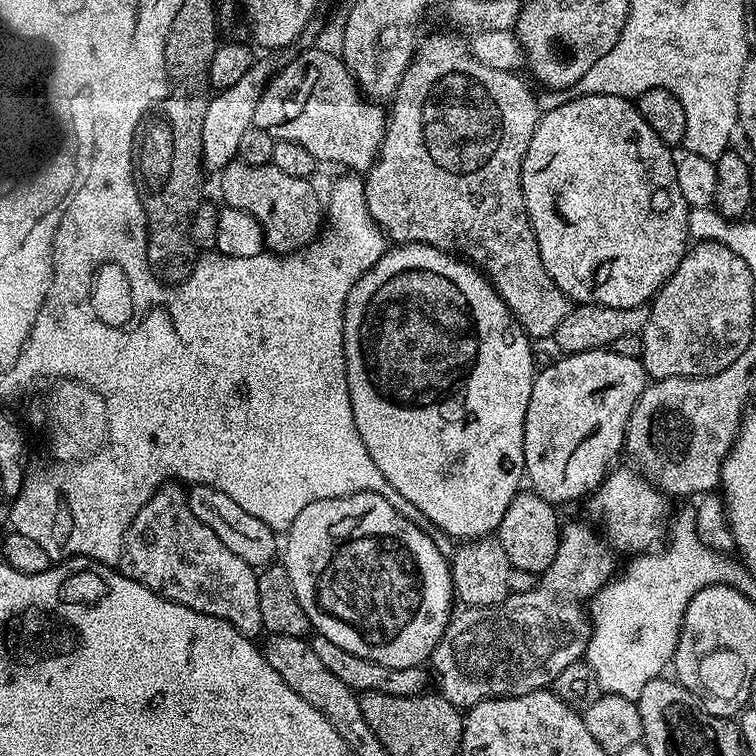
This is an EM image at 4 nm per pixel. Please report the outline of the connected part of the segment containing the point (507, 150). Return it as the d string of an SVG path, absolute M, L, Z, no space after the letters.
M455 31L436 32L433 36L428 36L419 41L416 55L413 56L406 74L400 80L400 85L396 87L395 96L391 97L392 112L386 118L384 130L384 141L380 147L380 153L376 156L375 162L368 169L363 177L365 188L366 206L372 215L372 221L383 229L384 235L389 241L397 245L402 244L429 244L435 248L441 248L443 252L459 254L470 264L475 264L481 269L488 280L496 288L506 306L516 317L517 324L528 333L529 337L536 336L551 337L552 332L566 318L570 301L561 288L546 274L546 266L542 266L542 254L538 252L538 242L534 238L532 223L526 210L524 201L524 191L522 190L522 162L526 158L526 150L530 146L530 138L534 138L534 130L538 126L541 118L540 107L536 101L537 93L531 92L522 81L519 80L515 71L496 70L491 66L486 66L480 62L472 53L469 41L463 35Z

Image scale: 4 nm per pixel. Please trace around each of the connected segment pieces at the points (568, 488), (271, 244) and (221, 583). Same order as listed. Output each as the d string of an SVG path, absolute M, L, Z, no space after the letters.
M595 348L589 352L564 354L553 364L536 373L530 390L530 402L524 419L524 470L531 491L537 492L553 506L568 504L587 492L595 493L604 483L613 467L612 459L621 455L626 426L636 400L646 387L643 363L634 357L623 357L608 348Z
M239 158L230 161L225 168L219 169L218 176L220 176L220 192L224 195L223 203L229 208L246 210L246 214L256 219L264 231L265 245L273 253L287 254L301 251L321 235L320 223L325 223L326 212L322 207L322 196L320 200L319 194L312 189L311 179L286 174L278 170L271 162L248 164Z
M179 483L165 484L138 510L124 535L118 568L168 600L230 622L246 637L256 638L264 628L262 610L258 610L257 573L232 553L210 526L194 518Z

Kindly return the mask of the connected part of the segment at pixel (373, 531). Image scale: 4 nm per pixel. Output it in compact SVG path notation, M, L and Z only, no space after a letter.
M355 492L342 498L322 498L318 502L310 502L298 518L289 526L286 539L282 544L282 563L290 574L290 582L294 586L294 594L298 594L298 602L302 602L302 610L306 610L308 623L319 635L330 638L342 650L350 650L350 654L358 654L358 658L366 658L370 662L378 662L391 668L415 668L423 665L431 657L438 646L442 634L448 628L448 621L454 615L454 589L452 587L452 569L447 555L440 553L440 548L416 525L415 519L404 516L388 501L387 496L377 492Z

